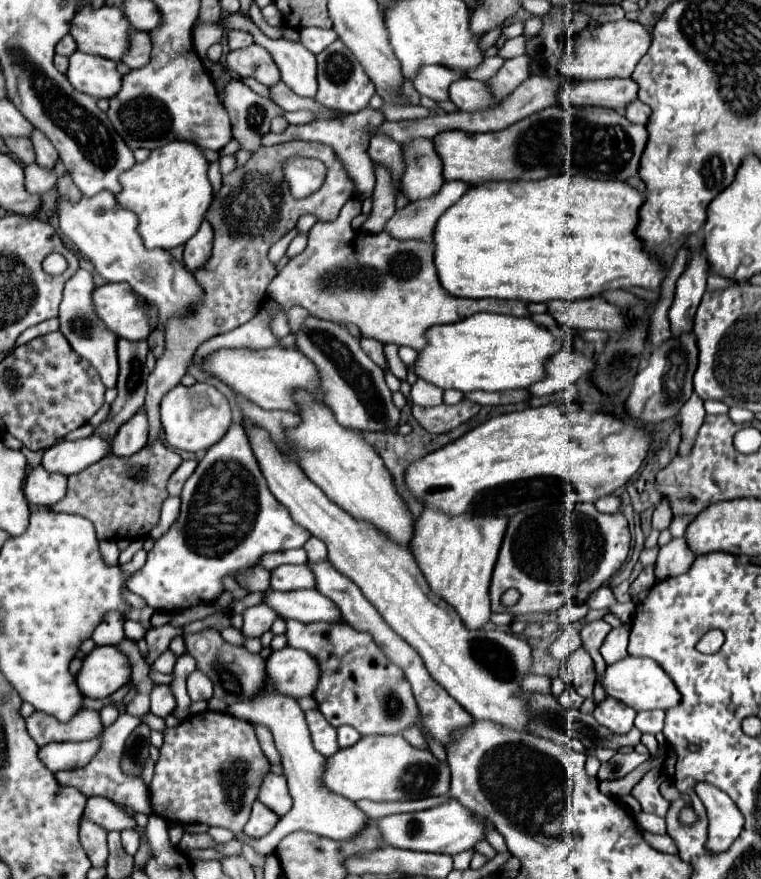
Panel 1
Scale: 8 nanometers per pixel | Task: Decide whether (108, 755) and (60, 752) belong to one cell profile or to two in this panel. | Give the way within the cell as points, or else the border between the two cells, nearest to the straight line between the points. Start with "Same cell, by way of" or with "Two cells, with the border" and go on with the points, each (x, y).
Two cells, with the border (55, 774), (58, 771), (79, 769), (83, 766), (86, 766), (95, 757), (95, 754), (98, 753), (98, 751), (101, 749), (102, 734)

